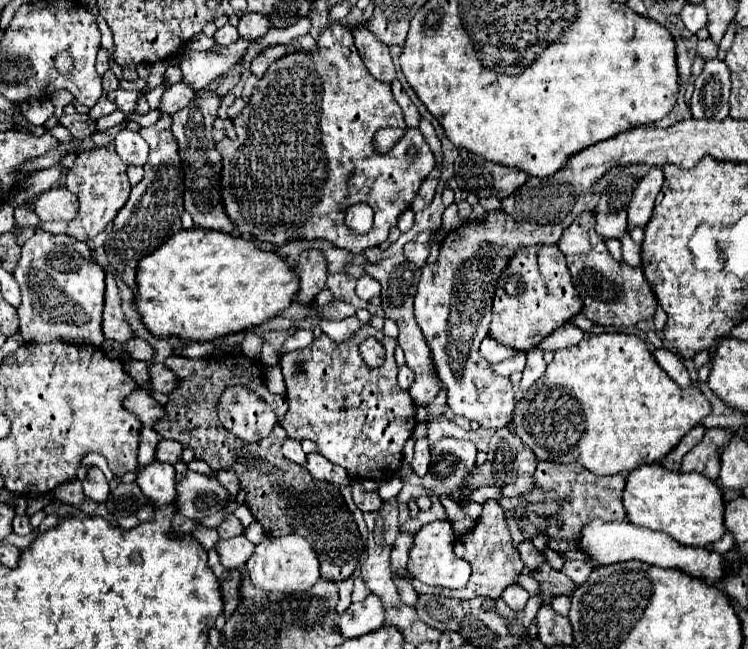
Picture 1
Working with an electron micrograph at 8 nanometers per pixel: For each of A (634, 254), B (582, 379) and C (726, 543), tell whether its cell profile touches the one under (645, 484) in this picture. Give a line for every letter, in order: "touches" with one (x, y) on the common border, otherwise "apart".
A: apart
B: touches (640, 466)
C: touches (718, 540)

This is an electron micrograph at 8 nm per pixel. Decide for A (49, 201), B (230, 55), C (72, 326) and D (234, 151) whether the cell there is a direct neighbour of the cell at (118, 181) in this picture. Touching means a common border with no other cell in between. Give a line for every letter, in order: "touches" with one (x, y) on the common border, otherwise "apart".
A: touches (62, 219)
B: apart
C: touches (54, 233)
D: apart

